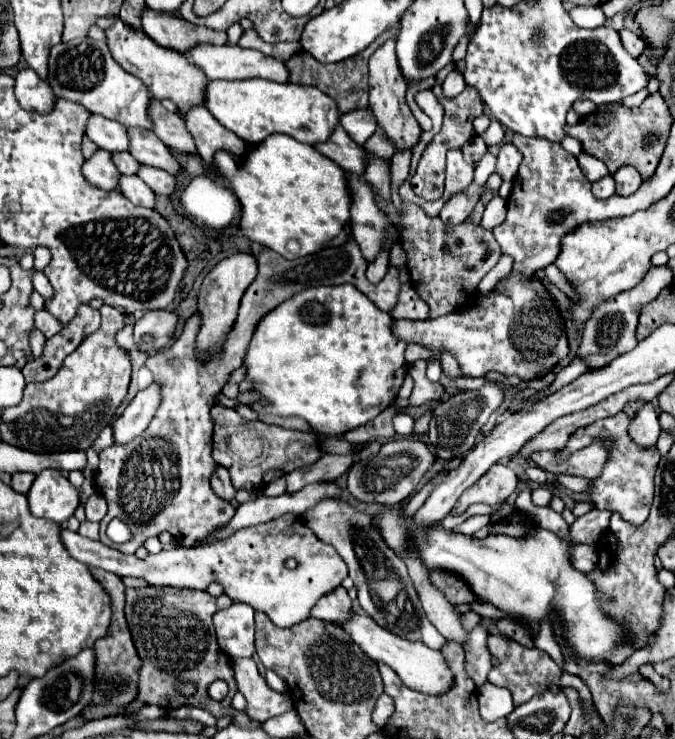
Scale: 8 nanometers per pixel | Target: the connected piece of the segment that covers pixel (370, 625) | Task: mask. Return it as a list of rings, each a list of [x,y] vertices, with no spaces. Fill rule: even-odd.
[[[350,613],[348,619],[344,623],[340,623],[340,627],[350,635],[350,639],[374,661],[382,661],[388,663],[398,675],[400,679],[422,693],[430,693],[430,695],[440,695],[446,693],[452,685],[452,673],[448,669],[448,665],[444,663],[444,657],[440,655],[440,651],[434,651],[430,647],[426,647],[420,641],[408,641],[402,639],[398,635],[392,635],[388,629],[380,627],[372,617],[368,617],[366,613]]]

